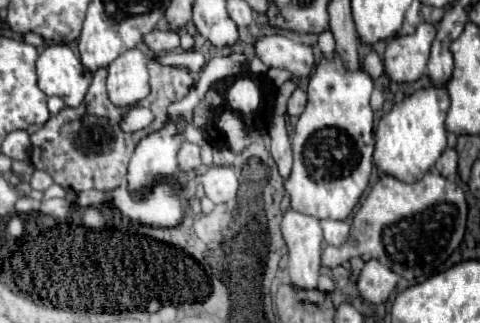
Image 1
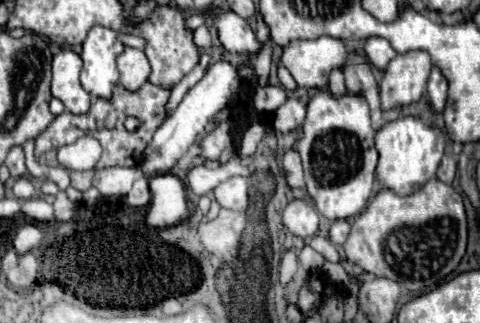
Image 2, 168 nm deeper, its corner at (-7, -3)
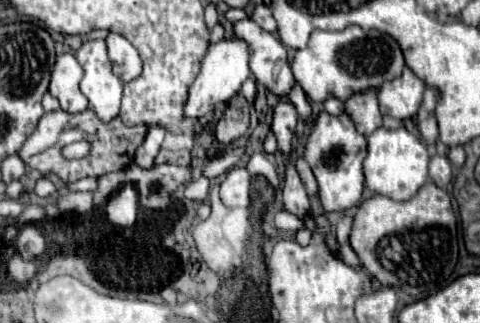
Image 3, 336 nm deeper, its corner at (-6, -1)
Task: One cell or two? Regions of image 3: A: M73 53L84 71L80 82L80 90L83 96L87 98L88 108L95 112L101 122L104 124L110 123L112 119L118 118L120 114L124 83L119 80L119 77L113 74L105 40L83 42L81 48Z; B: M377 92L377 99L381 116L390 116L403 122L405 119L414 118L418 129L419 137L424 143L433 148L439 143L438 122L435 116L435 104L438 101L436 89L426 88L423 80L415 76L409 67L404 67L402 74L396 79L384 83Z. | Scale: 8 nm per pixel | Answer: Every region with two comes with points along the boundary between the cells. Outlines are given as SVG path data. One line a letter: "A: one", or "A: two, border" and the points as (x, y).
A: one
B: two, border (425, 87), (420, 103), (415, 118)

